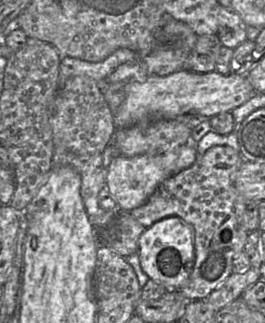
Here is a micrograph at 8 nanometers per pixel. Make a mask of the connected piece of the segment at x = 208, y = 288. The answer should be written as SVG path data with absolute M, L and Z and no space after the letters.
M212 146L203 155L198 156L194 164L160 183L147 201L130 211L130 214L146 228L155 222L170 216L184 219L194 228L195 262L188 280L179 291L191 300L206 298L232 272L232 262L237 253L244 250L249 231L243 225L243 215L247 201L235 186L236 172L244 159L238 151L229 146Z

